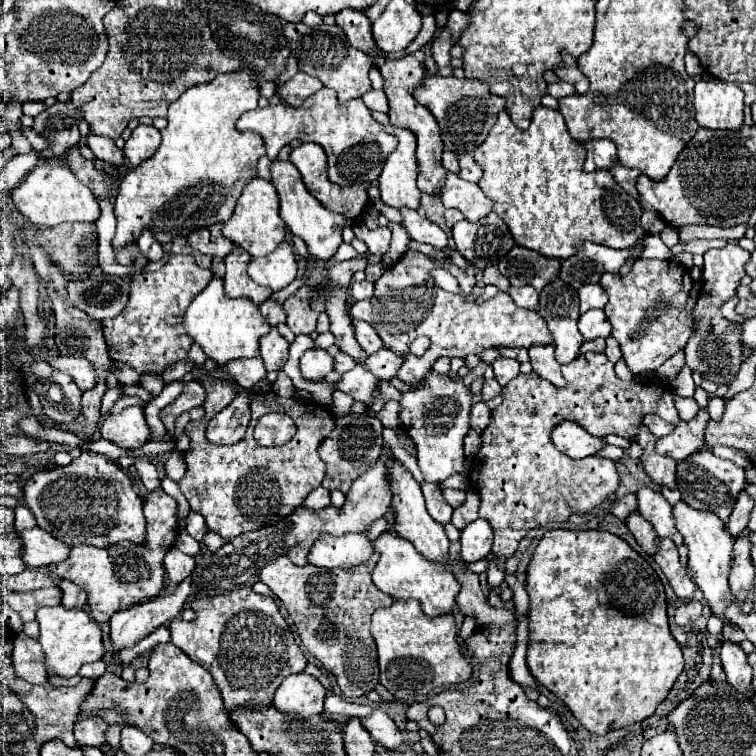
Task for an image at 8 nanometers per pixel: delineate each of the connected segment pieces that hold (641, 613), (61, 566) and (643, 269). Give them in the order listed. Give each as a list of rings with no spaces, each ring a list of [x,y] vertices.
[[[549,530],[539,540],[535,554],[531,558],[529,570],[527,570],[527,582],[525,590],[529,594],[529,648],[527,648],[527,666],[535,680],[545,686],[549,692],[553,692],[571,712],[573,716],[593,734],[607,734],[615,728],[625,728],[631,724],[639,724],[645,718],[655,714],[655,708],[659,702],[663,702],[673,688],[677,676],[683,672],[683,654],[677,644],[677,640],[671,636],[669,624],[667,624],[667,604],[665,604],[665,592],[659,576],[651,568],[647,560],[643,560],[625,540],[611,532],[601,530],[585,530],[585,532],[573,532],[573,530]]]
[[[161,490],[149,492],[145,502],[145,518],[147,518],[147,542],[143,546],[135,546],[131,542],[119,542],[111,548],[95,548],[95,546],[73,546],[71,556],[65,562],[47,566],[59,578],[71,580],[87,592],[87,604],[91,608],[91,616],[97,622],[107,622],[115,612],[127,610],[135,604],[143,604],[155,598],[163,588],[163,556],[177,540],[177,522],[175,522],[177,502]]]
[[[637,258],[635,264],[631,266],[631,270],[625,276],[605,272],[601,276],[599,284],[609,296],[609,302],[607,302],[607,306],[603,310],[605,310],[611,326],[613,326],[611,336],[619,342],[623,358],[627,362],[627,368],[635,376],[643,374],[643,372],[657,370],[667,358],[671,358],[675,352],[685,348],[687,338],[693,332],[693,316],[685,312],[685,304],[689,300],[689,290],[693,288],[693,280],[691,280],[687,268],[679,266],[673,260],[645,260],[645,258]]]

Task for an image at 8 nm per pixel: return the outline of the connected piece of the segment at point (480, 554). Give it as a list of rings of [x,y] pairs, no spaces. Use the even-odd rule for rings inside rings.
[[[477,518],[475,522],[467,524],[465,530],[461,530],[461,558],[467,564],[487,558],[491,554],[491,544],[491,526],[483,518]]]

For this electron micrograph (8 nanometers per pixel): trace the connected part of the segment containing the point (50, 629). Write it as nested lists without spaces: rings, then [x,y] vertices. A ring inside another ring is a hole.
[[[53,606],[53,608],[39,608],[37,612],[37,622],[41,626],[41,636],[39,642],[45,652],[45,666],[47,670],[71,678],[79,672],[83,664],[101,660],[103,656],[103,642],[101,642],[101,628],[99,624],[81,608],[63,608],[63,606]]]

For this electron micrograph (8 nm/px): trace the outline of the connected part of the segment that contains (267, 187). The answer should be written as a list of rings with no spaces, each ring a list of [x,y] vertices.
[[[253,178],[245,186],[245,190],[235,206],[233,216],[223,224],[223,236],[227,240],[231,240],[233,244],[245,248],[255,258],[271,254],[283,242],[285,222],[279,216],[279,196],[271,182],[267,182],[263,178]]]

